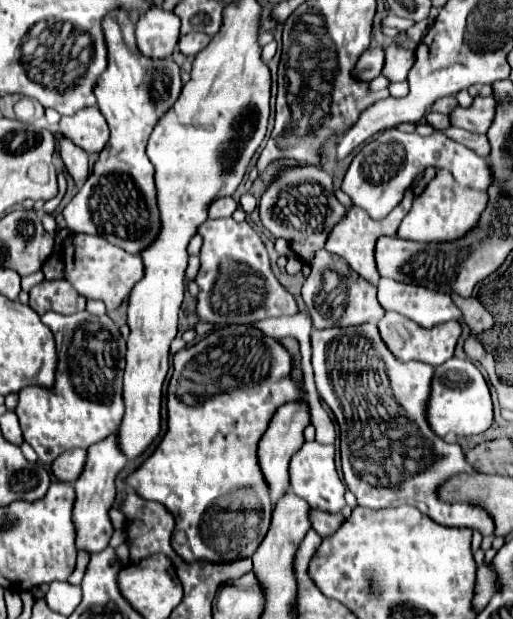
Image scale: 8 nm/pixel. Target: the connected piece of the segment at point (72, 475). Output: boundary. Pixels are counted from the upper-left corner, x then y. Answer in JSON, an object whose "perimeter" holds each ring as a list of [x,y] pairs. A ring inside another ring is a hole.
{"perimeter":[[[71,449],[71,451],[65,451],[61,457],[57,457],[51,469],[57,479],[65,483],[73,483],[75,479],[79,479],[85,461],[87,461],[87,449]]]}

